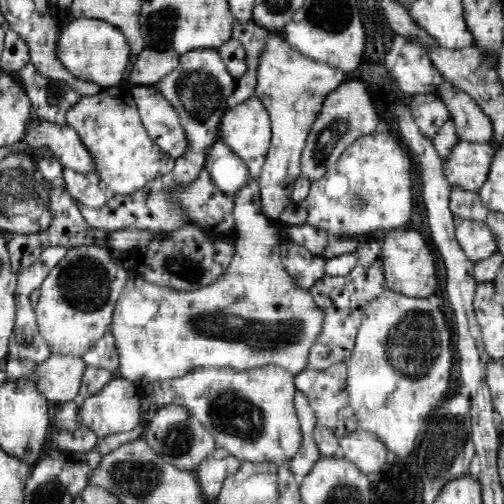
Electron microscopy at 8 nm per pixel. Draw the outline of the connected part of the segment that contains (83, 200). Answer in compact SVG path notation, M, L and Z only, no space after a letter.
M65 169L62 177L66 181L66 190L68 190L73 200L80 201L80 204L98 209L106 204L106 196L100 190L98 180L93 181L92 178L76 172L72 169Z

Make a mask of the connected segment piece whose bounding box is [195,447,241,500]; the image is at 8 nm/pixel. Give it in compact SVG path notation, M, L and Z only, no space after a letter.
M220 447L214 449L214 452L207 456L195 470L203 496L208 500L217 498L224 479L234 473L240 465L241 461L230 454L230 451Z

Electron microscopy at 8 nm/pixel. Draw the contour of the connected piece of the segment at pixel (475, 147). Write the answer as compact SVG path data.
M456 141L443 156L443 175L451 191L458 188L477 193L487 179L491 157L495 152L489 143Z

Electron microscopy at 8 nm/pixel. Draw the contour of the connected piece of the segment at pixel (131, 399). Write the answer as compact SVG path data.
M115 375L100 392L87 398L81 405L81 428L88 427L88 429L92 429L100 439L116 433L133 431L142 421L139 400L139 392L136 385L123 377Z

